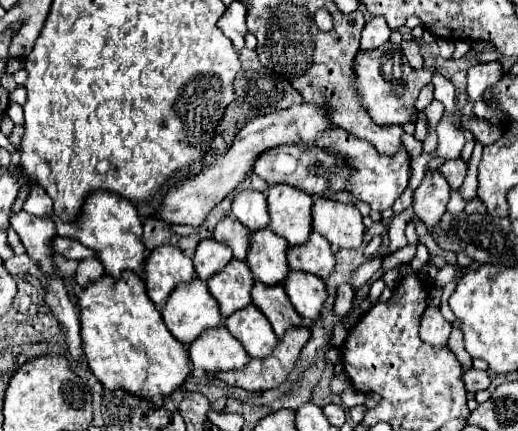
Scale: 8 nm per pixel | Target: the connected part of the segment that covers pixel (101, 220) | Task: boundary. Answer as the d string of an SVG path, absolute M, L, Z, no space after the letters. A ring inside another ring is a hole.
M97 191L87 197L87 203L83 205L83 213L75 223L63 223L57 227L59 235L77 239L85 247L93 249L97 253L97 259L105 267L105 275L119 279L123 271L133 271L143 275L145 259L147 259L147 247L143 245L143 225L137 215L137 209L123 197L109 193L109 191Z

